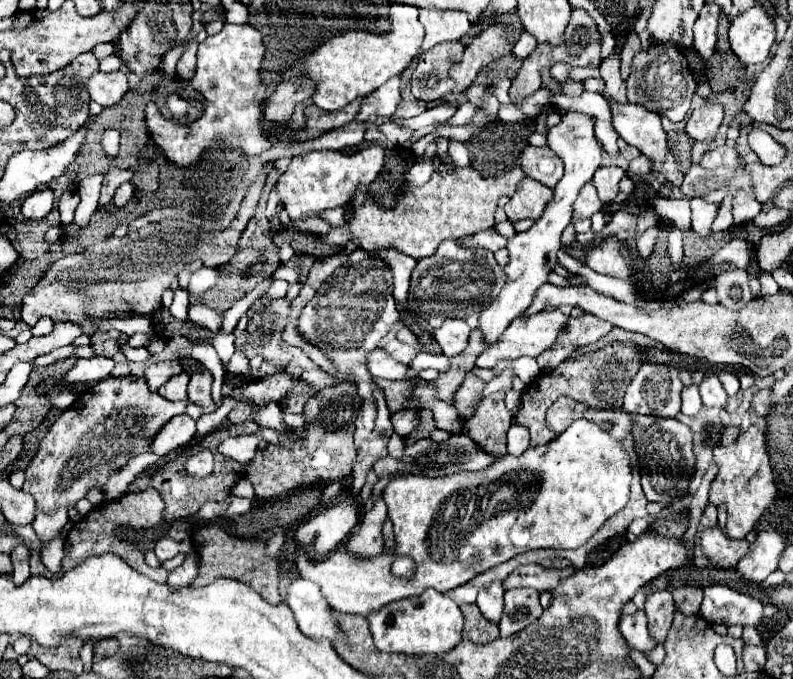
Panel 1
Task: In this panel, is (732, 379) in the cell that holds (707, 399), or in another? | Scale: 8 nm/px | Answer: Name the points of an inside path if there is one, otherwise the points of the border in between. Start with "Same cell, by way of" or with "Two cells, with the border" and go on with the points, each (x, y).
Two cells, with the border (717, 372), (718, 377), (720, 378), (720, 381), (722, 382), (724, 389), (726, 390), (726, 393), (731, 398)

